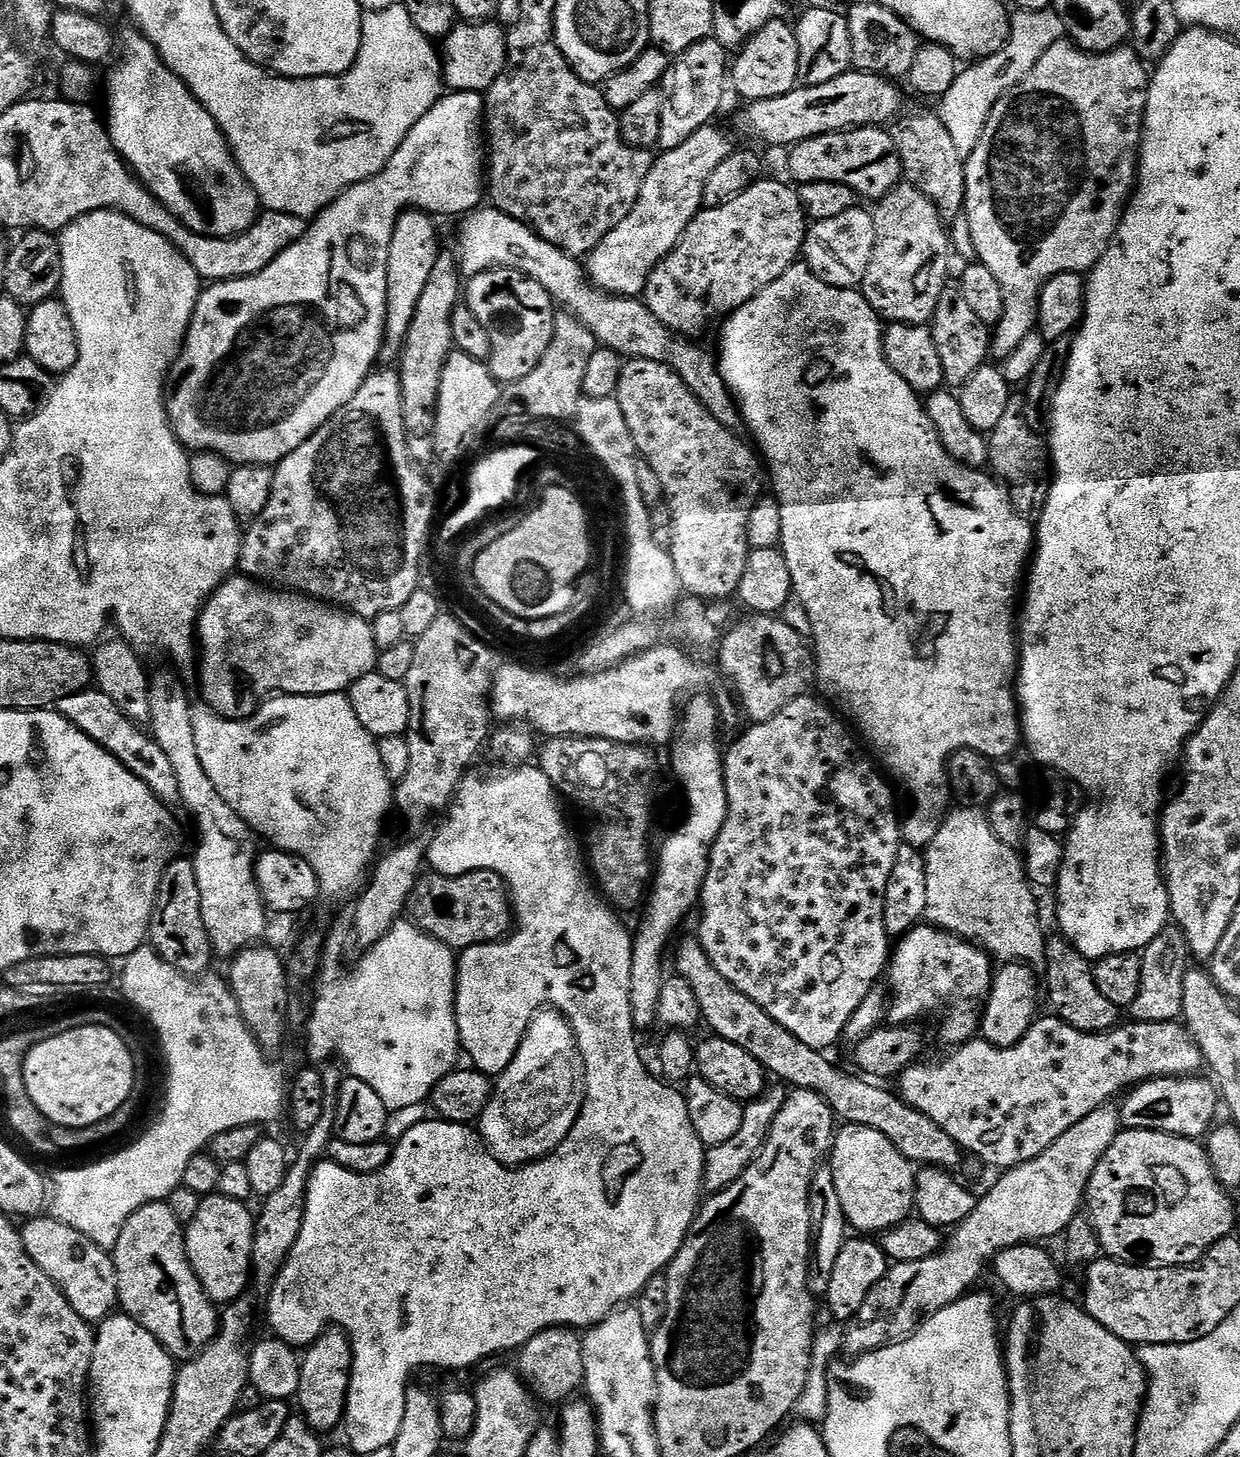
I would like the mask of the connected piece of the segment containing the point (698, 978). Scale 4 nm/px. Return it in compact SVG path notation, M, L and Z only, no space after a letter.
M699 939L684 940L676 948L676 972L679 979L690 982L694 994L700 1003L700 1015L712 1029L711 1035L720 1036L726 1042L734 1042L741 1050L746 1050L750 1058L758 1058L769 1077L776 1076L781 1085L789 1089L810 1090L816 1092L827 1104L832 1107L832 1115L837 1121L854 1126L870 1126L870 1130L878 1130L878 1134L886 1134L890 1142L913 1165L927 1166L929 1168L942 1168L956 1170L960 1164L962 1150L938 1126L938 1122L930 1122L926 1114L914 1110L904 1100L901 1100L895 1091L887 1092L887 1087L865 1078L863 1075L851 1076L848 1072L842 1072L835 1068L827 1060L825 1053L818 1048L806 1046L786 1026L778 1026L770 1014L758 1002L746 998L710 962L706 950L700 944Z

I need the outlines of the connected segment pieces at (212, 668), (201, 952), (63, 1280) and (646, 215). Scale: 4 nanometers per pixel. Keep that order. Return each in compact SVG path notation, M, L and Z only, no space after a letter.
M233 574L216 589L215 594L207 600L200 610L198 621L198 665L200 664L200 692L204 695L203 703L211 708L217 716L225 720L245 720L248 716L257 715L261 703L277 694L281 696L325 696L335 692L347 693L358 678L373 671L376 666L378 649L374 642L374 634L369 621L355 616L339 606L333 606L322 600L314 600L311 596L291 590L277 590L263 582L257 582L243 574Z
M176 858L166 866L158 886L148 934L152 949L180 975L200 978L207 973L204 971L214 961L214 953L202 922L202 894L198 894L198 878L194 878L191 859Z
M41 1214L20 1228L20 1238L26 1254L60 1288L70 1302L74 1314L89 1322L99 1322L117 1311L120 1291L116 1277L116 1264L105 1249L100 1248L86 1234L78 1234L70 1226Z
M709 126L690 134L682 146L678 146L669 152L660 152L653 159L650 174L642 182L642 190L638 190L638 198L632 204L632 209L598 242L594 251L588 253L586 257L586 271L588 279L591 280L595 288L600 288L603 292L611 292L614 296L639 297L644 291L644 286L648 281L648 275L674 250L690 224L692 219L700 213L704 204L704 187L706 178L710 178L710 173L734 150L734 144L724 137L724 132L717 126Z

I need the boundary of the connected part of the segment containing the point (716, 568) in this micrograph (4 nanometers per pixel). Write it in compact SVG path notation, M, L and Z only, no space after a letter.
M628 360L622 370L622 374L618 378L618 390L614 398L618 402L618 406L622 406L622 415L626 417L626 426L630 426L630 434L634 438L634 446L636 447L639 459L646 461L650 466L650 470L654 470L654 474L658 474L658 482L664 491L669 518L671 520L670 534L672 534L672 544L670 543L670 551L672 561L674 562L674 570L680 579L681 589L689 597L709 602L724 602L729 599L727 596L735 597L740 591L742 573L746 570L746 558L750 551L748 547L748 535L746 534L750 510L756 505L756 501L762 492L762 489L760 489L762 464L758 459L757 453L751 447L748 449L736 437L737 433L733 429L719 424L710 414L710 410L706 410L706 406L702 406L702 402L698 402L698 398L694 398L694 394L686 386L686 382L682 382L682 378L678 378L678 374L674 374L665 364L650 362L649 360Z

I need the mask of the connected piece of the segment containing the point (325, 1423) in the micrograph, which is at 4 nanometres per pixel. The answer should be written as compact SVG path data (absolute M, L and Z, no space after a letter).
M338 1327L323 1332L315 1342L309 1344L300 1362L298 1390L294 1397L300 1403L299 1415L317 1434L332 1432L344 1423L344 1411L348 1405L348 1387L352 1377L352 1343L347 1334Z

